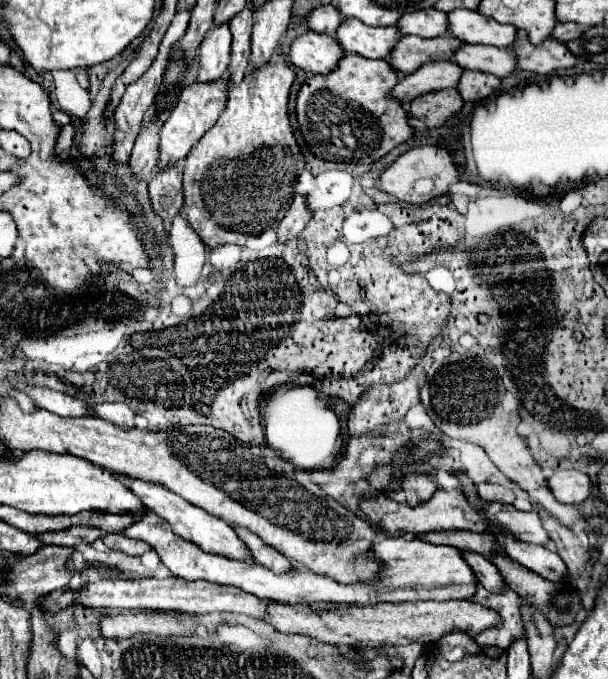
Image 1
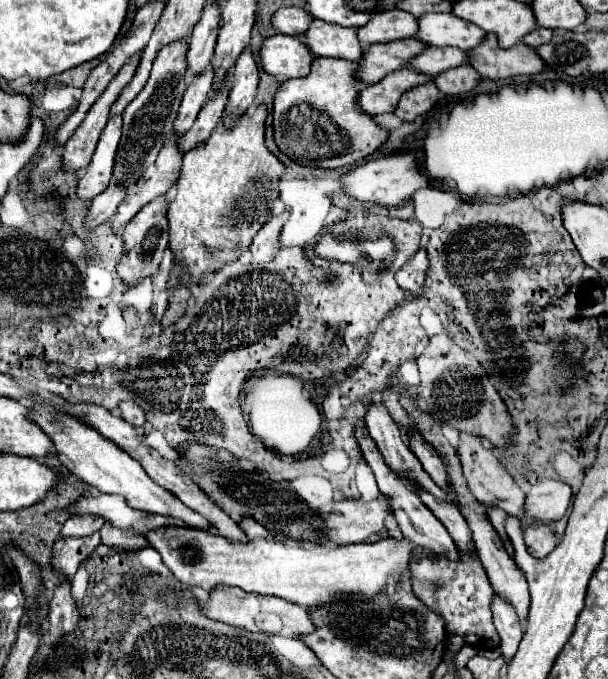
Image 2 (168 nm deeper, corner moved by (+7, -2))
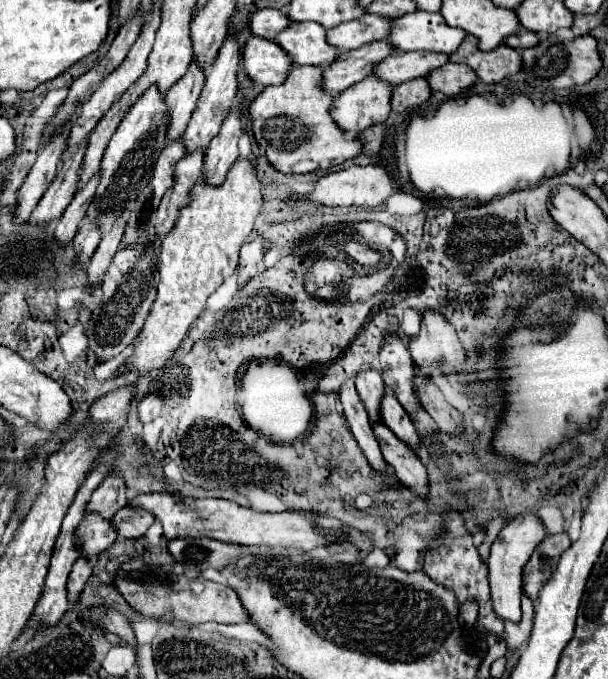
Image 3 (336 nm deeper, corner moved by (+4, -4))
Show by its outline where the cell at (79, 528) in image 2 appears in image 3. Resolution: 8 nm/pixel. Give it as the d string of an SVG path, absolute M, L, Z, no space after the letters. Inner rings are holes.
M109 475L91 495L91 501L87 505L87 513L101 513L103 517L111 519L121 507L127 505L127 497L125 497L125 481L119 475Z

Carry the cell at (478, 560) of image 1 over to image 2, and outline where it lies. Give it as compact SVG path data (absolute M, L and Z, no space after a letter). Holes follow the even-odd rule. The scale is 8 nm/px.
M362 421L356 425L356 439L358 439L360 449L362 449L362 453L364 453L364 459L368 461L368 465L372 467L372 471L374 471L374 475L376 475L376 483L378 483L380 491L392 499L390 505L392 505L394 517L396 517L396 521L398 521L400 531L404 533L404 537L410 539L410 541L412 541L414 545L418 545L418 547L436 551L436 555L446 555L446 559L460 559L460 551L458 551L456 543L450 539L450 533L446 531L446 527L442 527L442 521L440 521L436 515L432 515L432 511L418 499L418 493L414 491L414 487L410 487L404 479L400 479L398 475L394 475L394 473L386 467L382 455L380 455L378 449L376 449L376 443L370 439L370 435L368 435L368 431L366 431L366 425L364 425Z

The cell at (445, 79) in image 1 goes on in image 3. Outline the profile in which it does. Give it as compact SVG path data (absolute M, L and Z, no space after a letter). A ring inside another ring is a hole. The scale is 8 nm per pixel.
M367 77L341 91L331 105L331 117L343 133L355 135L375 123L383 123L391 111L391 85Z

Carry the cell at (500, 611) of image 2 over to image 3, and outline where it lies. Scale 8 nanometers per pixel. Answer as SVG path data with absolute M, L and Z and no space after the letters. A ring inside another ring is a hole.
M525 513L521 517L517 517L515 521L507 523L497 541L491 547L491 557L489 557L489 583L491 583L491 595L493 595L493 605L495 605L495 613L501 619L509 619L509 621L519 621L521 619L521 593L523 593L523 569L533 553L533 549L543 541L543 537L547 535L543 521L535 515L535 513Z

